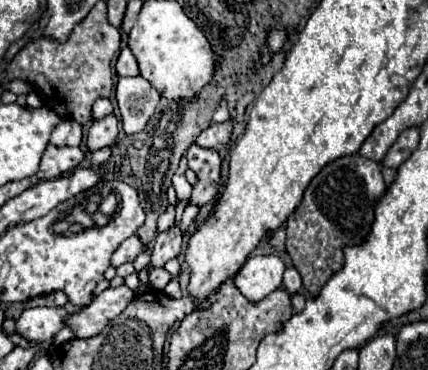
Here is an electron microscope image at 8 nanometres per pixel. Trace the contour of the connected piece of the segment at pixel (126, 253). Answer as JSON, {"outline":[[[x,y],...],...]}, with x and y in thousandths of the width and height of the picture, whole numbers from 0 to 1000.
{"outline":[[[306,638],[301,649],[292,649],[292,654],[264,681],[264,692],[259,692],[259,719],[264,719],[264,724],[278,724],[278,719],[292,714],[292,708],[311,708],[315,692],[320,692],[329,676],[334,676],[334,665],[329,665],[329,654],[320,649],[320,638]]]}

